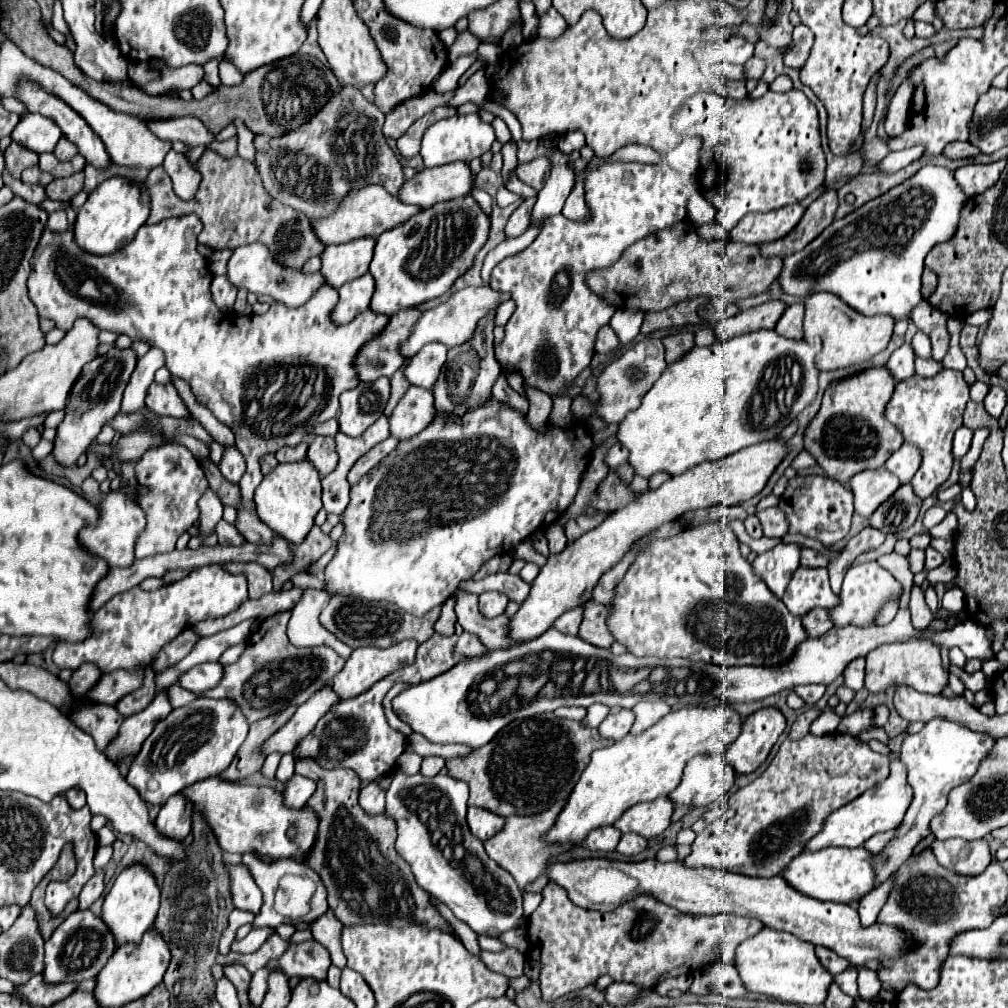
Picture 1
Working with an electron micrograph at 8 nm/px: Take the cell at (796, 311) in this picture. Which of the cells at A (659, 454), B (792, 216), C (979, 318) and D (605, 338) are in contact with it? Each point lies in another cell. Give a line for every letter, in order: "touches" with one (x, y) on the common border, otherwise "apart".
A: touches (787, 337)
B: apart
C: apart
D: apart

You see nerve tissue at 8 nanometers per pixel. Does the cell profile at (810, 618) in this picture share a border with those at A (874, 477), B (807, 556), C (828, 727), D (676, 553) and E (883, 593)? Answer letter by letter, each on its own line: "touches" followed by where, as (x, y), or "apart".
A: apart
B: apart
C: apart
D: touches (803, 628)
E: touches (829, 617)

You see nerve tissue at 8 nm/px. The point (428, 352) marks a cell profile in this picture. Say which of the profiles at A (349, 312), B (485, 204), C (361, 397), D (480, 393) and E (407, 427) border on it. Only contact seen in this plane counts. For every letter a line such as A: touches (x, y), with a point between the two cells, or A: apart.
A: apart
B: apart
C: apart
D: touches (440, 369)
E: touches (421, 387)

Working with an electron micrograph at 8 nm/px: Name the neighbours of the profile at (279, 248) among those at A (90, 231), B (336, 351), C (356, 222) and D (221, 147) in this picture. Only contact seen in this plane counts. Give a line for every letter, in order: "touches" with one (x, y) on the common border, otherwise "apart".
A: touches (149, 201)
B: touches (182, 214)
C: touches (316, 234)
D: touches (220, 154)

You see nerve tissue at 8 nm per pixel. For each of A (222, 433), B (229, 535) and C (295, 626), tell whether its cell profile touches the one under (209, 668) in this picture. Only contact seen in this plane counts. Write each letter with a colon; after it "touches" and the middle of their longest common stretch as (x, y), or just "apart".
A: apart
B: apart
C: apart

